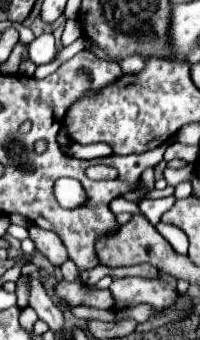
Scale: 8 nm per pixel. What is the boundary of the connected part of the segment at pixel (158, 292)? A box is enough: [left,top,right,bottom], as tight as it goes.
[109,278,179,314]

